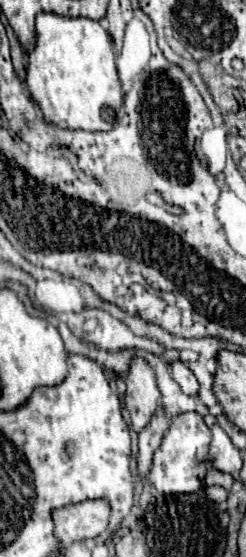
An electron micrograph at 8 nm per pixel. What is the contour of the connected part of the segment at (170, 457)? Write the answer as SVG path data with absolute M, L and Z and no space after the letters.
M182 413L172 419L168 433L162 439L162 445L156 449L152 459L152 469L146 475L156 491L164 495L172 493L196 493L204 487L204 475L210 465L208 449L212 441L212 431L206 427L202 415Z

